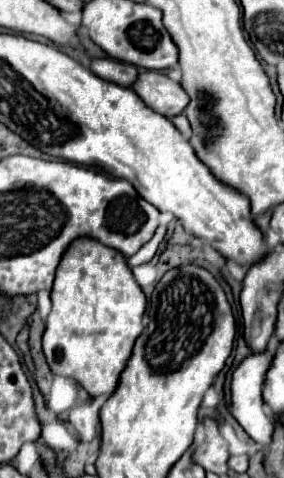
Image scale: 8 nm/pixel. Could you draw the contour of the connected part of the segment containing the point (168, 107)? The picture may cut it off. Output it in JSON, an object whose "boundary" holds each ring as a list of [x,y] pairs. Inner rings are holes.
{"boundary":[[[142,70],[138,74],[138,84],[132,88],[146,106],[150,106],[154,112],[160,112],[166,118],[174,118],[186,110],[190,104],[190,96],[182,88],[180,82],[168,78],[162,72]]]}

